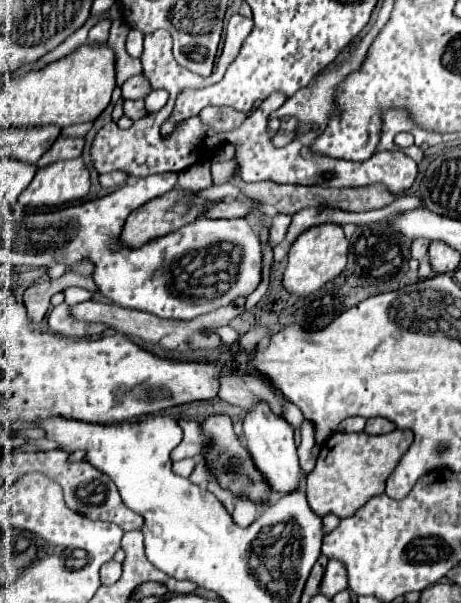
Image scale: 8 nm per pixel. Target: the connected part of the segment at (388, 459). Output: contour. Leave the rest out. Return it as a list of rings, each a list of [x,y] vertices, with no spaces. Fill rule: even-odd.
[[[396,429],[386,435],[368,435],[364,431],[362,433],[334,433],[322,445],[316,469],[308,477],[308,505],[310,505],[310,509],[320,517],[324,517],[326,513],[336,513],[338,517],[354,515],[364,503],[368,503],[368,499],[384,493],[384,485],[386,485],[388,475],[394,471],[400,457],[412,445],[412,439],[414,439],[414,435],[408,429],[404,429],[404,431]]]

